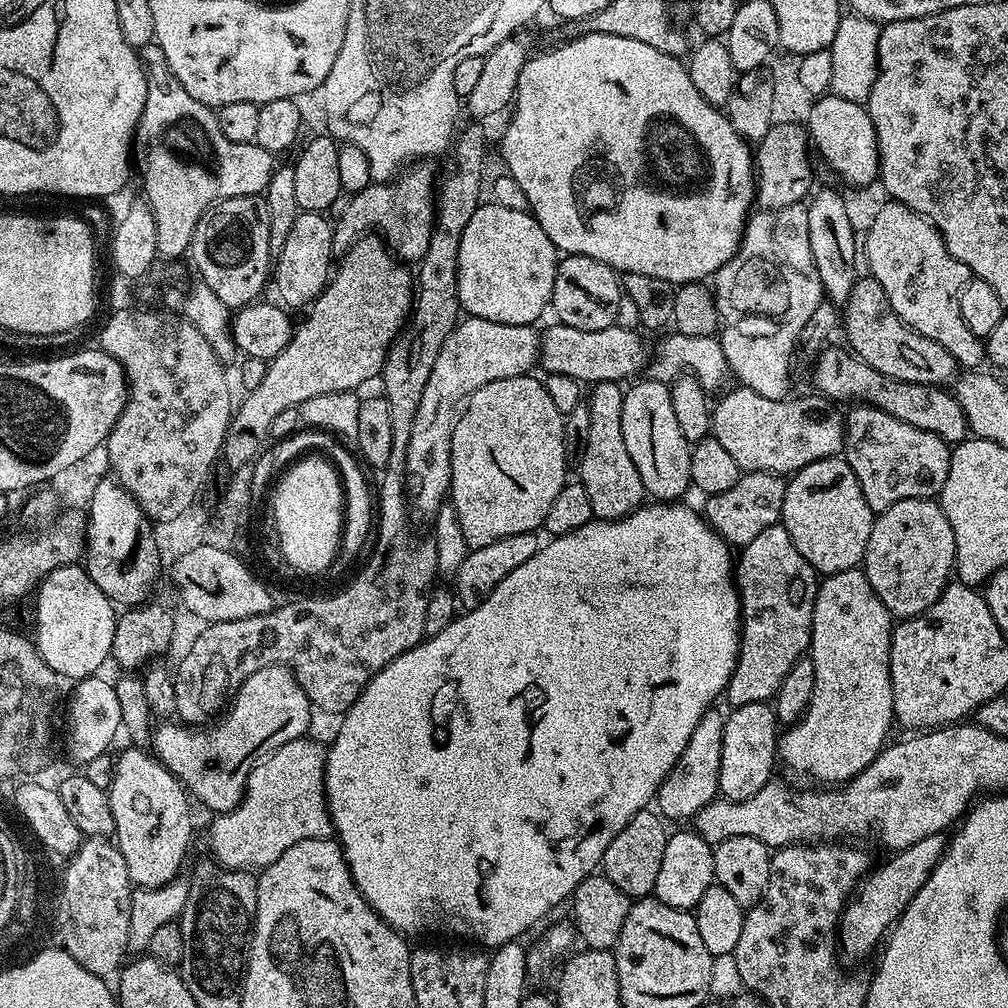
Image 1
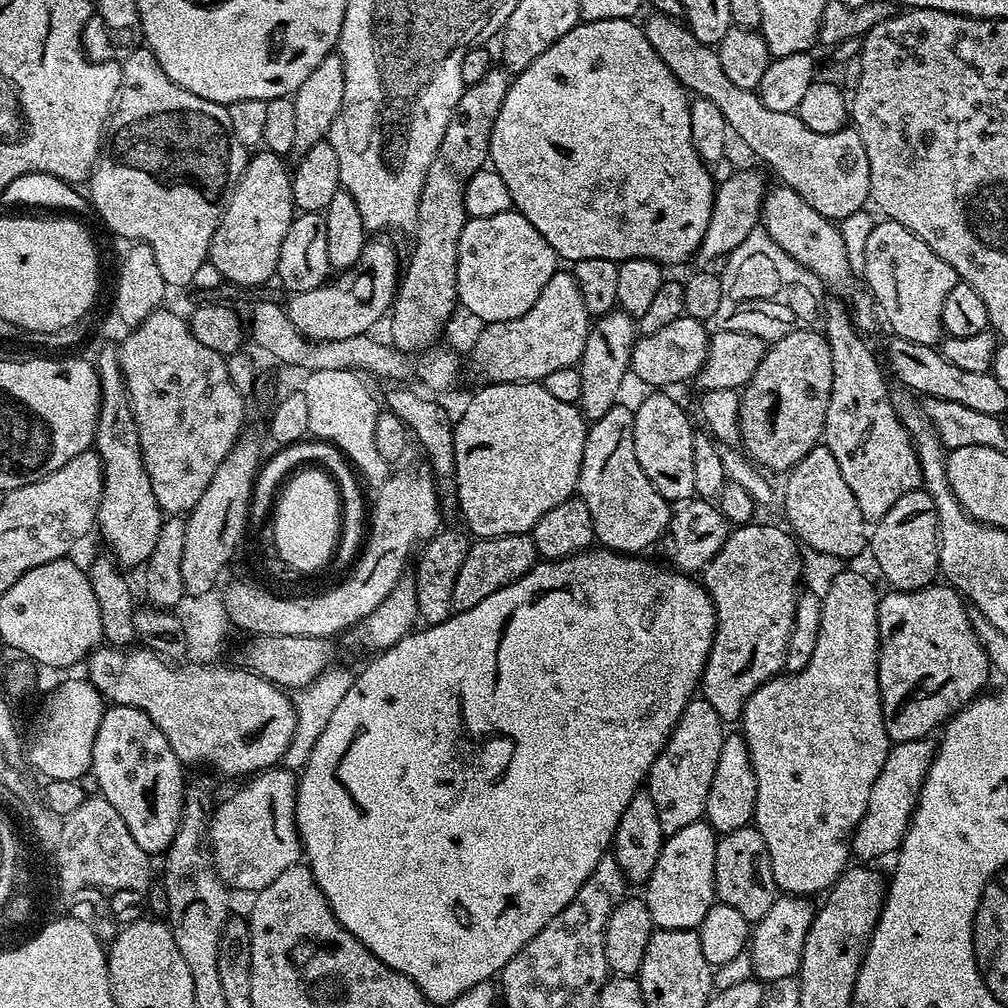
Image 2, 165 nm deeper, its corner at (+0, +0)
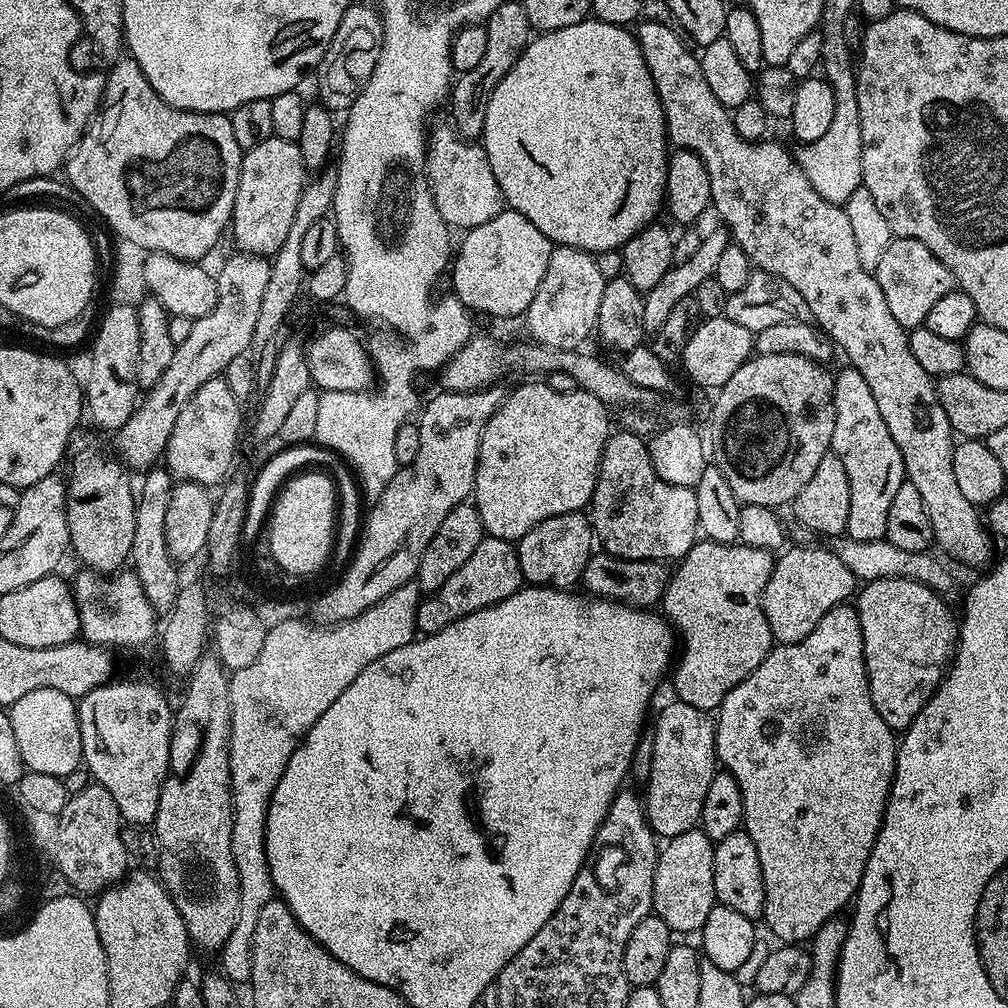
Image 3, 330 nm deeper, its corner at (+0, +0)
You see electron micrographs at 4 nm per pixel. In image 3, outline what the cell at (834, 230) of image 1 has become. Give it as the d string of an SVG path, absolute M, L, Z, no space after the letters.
M854 367L844 369L834 376L834 438L831 451L842 458L846 478L850 478L850 518L846 529L850 540L882 540L888 535L886 518L890 518L890 502L898 494L898 486L906 482L902 454L882 422L878 402L866 386L866 378Z

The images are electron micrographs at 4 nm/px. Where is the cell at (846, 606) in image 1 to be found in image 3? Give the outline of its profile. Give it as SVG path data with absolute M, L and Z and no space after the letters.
M845 602L834 606L834 610L830 610L822 618L822 622L818 622L818 626L814 626L814 630L802 642L797 644L782 644L773 647L772 651L758 666L758 670L754 670L742 682L738 682L738 686L734 686L734 690L730 690L726 694L726 698L720 703L718 715L715 717L716 726L716 758L722 765L723 771L728 772L738 782L738 786L742 790L742 806L744 807L744 823L743 831L750 834L750 838L754 842L754 846L758 850L758 862L762 862L762 878L764 879L764 915L763 923L768 923L768 928L777 936L777 941L783 942L788 946L796 946L801 942L811 941L816 935L817 930L830 919L833 919L844 907L849 907L850 901L855 897L860 883L864 877L864 867L872 853L872 847L876 841L876 836L880 832L880 823L884 820L884 808L888 805L888 792L892 789L892 775L896 772L896 750L898 747L897 733L885 722L878 714L878 710L872 701L872 695L868 693L868 671L864 665L864 643L862 642L862 626L860 625L860 614L855 607L851 608L851 603Z

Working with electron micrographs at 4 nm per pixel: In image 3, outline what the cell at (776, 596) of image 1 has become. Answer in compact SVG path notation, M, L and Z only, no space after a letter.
M704 538L675 565L665 588L662 612L675 626L682 641L674 671L670 676L672 688L676 691L675 699L679 703L689 704L706 713L719 709L726 694L734 690L734 686L738 686L738 682L742 682L751 672L758 670L760 663L772 651L774 641L770 626L766 622L762 598L766 582L770 582L773 563L773 553L761 548L739 542L719 544Z

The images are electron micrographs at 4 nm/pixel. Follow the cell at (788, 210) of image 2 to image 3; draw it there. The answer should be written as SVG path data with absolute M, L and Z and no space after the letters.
M641 19L635 25L634 35L636 41L640 43L642 50L642 58L646 58L646 66L650 70L650 74L654 78L654 90L658 94L658 98L662 102L662 110L664 111L664 131L669 141L673 140L676 148L688 148L692 152L698 154L698 158L702 158L702 162L706 166L706 174L710 174L710 194L712 195L711 207L716 208L718 215L724 219L723 227L730 233L734 244L740 247L749 257L751 263L761 268L764 272L769 272L772 276L777 276L780 280L785 280L798 295L804 299L804 304L808 307L807 315L814 321L815 327L819 328L833 345L838 346L848 355L847 363L851 367L856 368L862 374L862 378L866 378L866 386L870 386L870 394L874 394L874 402L878 402L878 411L882 413L882 422L886 422L886 430L890 430L890 438L894 438L894 442L898 446L898 450L902 454L902 462L904 463L904 475L907 483L913 484L918 489L918 494L922 494L922 502L926 502L926 510L930 514L930 526L932 527L932 535L937 545L941 544L950 555L956 560L961 560L964 564L969 564L972 568L980 568L992 556L993 537L990 535L989 529L986 527L985 521L978 513L977 505L970 502L970 498L966 498L966 494L962 494L962 490L958 490L958 481L954 479L954 462L952 461L952 450L954 447L954 433L950 418L946 418L946 410L942 410L942 402L936 393L936 386L933 377L926 374L926 370L922 370L922 366L918 363L918 358L914 358L914 353L910 351L910 342L908 341L908 332L894 318L894 314L890 314L890 306L886 306L886 298L882 294L882 290L878 286L875 275L866 270L862 270L862 266L858 262L858 245L854 243L854 229L850 226L850 218L847 211L839 204L832 204L826 198L822 198L818 194L814 186L807 180L806 174L796 163L795 155L791 151L789 153L780 144L771 144L770 139L764 138L759 142L744 140L735 130L732 121L733 113L722 106L722 102L718 102L718 98L714 98L714 90L710 90L709 84L706 82L706 74L702 74L702 66L700 65L699 55L682 39L681 33L677 31L672 24L663 24L662 22L654 22L653 20Z

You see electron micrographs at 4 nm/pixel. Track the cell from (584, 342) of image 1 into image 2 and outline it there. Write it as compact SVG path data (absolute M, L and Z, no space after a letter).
M683 315L674 318L670 326L662 330L641 335L631 348L630 372L652 390L668 390L671 384L680 384L683 380L691 381L700 372L708 353L709 329L701 321Z

